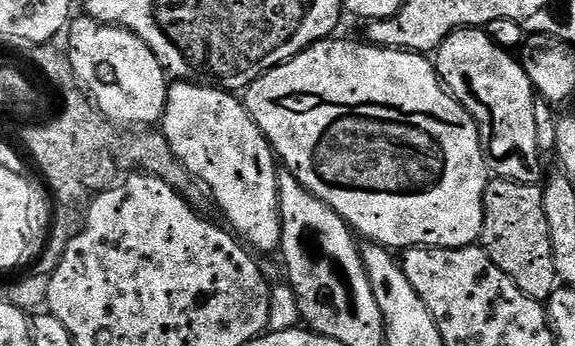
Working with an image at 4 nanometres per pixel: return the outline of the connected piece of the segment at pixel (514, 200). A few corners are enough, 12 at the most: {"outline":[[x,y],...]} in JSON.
{"outline":[[489,180],[479,244],[530,299],[558,288],[543,188]]}

